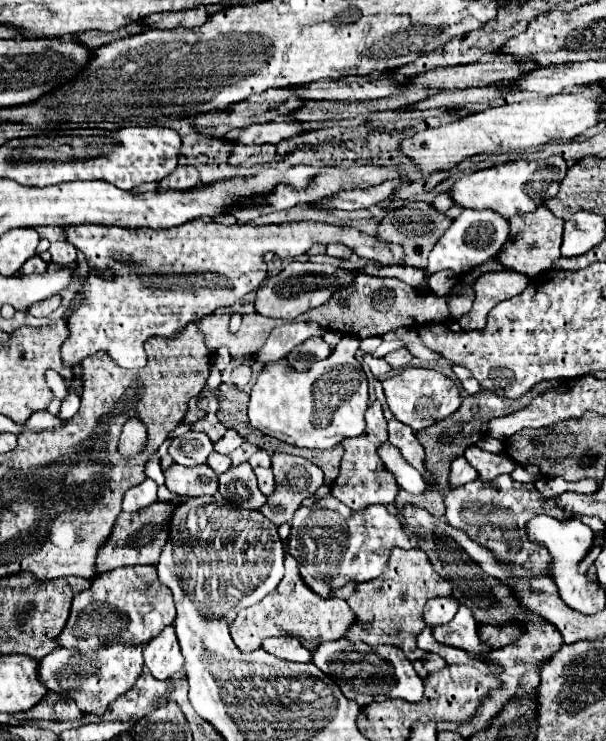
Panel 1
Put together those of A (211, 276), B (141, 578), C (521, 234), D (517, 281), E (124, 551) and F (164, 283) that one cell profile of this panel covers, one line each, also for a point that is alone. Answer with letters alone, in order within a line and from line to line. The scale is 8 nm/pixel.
A F
B
C
D
E

